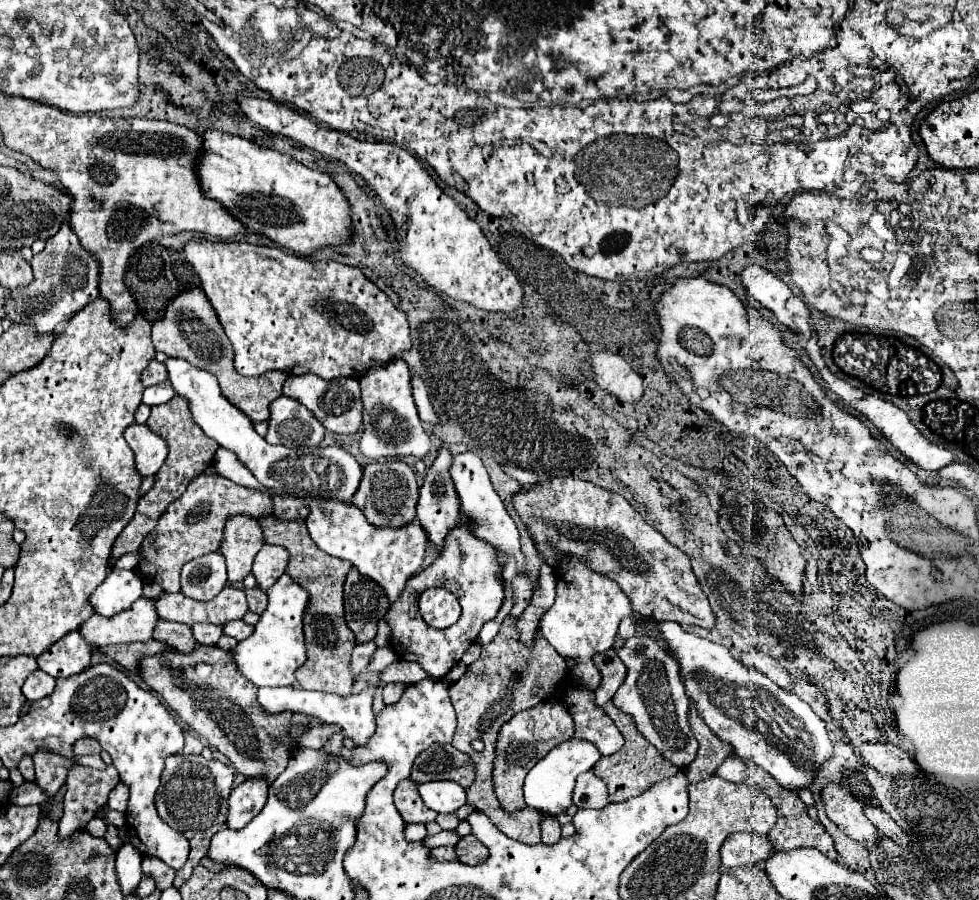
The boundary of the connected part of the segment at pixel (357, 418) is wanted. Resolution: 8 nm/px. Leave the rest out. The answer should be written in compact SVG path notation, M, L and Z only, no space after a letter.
M293 375L287 377L283 385L283 395L297 399L301 405L305 405L313 415L319 419L319 423L331 431L331 433L357 433L361 429L361 399L359 399L359 381L357 379L321 379L317 375Z

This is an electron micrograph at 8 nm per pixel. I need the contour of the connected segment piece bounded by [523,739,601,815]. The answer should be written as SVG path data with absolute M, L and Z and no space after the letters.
M569 739L551 749L525 777L523 785L524 799L527 806L550 812L552 815L563 813L571 805L575 779L579 773L585 773L601 759L601 753L593 743L585 743L583 739Z

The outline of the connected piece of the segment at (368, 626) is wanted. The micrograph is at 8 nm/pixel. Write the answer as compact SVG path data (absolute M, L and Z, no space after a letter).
M351 569L345 581L345 617L357 643L373 641L377 623L389 611L385 591L373 579Z

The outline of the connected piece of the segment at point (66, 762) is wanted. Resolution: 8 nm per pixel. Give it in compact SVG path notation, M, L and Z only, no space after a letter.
M41 751L35 753L33 761L35 761L35 775L37 775L35 783L47 795L47 803L51 803L55 793L65 783L67 773L69 773L71 765L75 765L75 761L53 755L53 753L41 753Z

